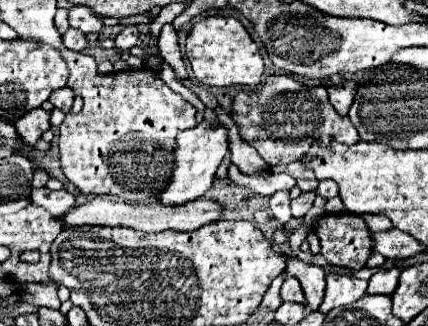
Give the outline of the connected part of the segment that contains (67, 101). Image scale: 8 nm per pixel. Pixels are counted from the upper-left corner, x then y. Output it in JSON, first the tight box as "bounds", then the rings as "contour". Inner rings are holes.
{"bounds":[51,88,75,112],"contour":[[[57,88],[57,90],[53,90],[51,92],[51,104],[55,106],[55,108],[61,108],[63,112],[69,112],[71,110],[71,106],[73,106],[73,98],[75,98],[75,92],[71,90],[71,88]]]}

